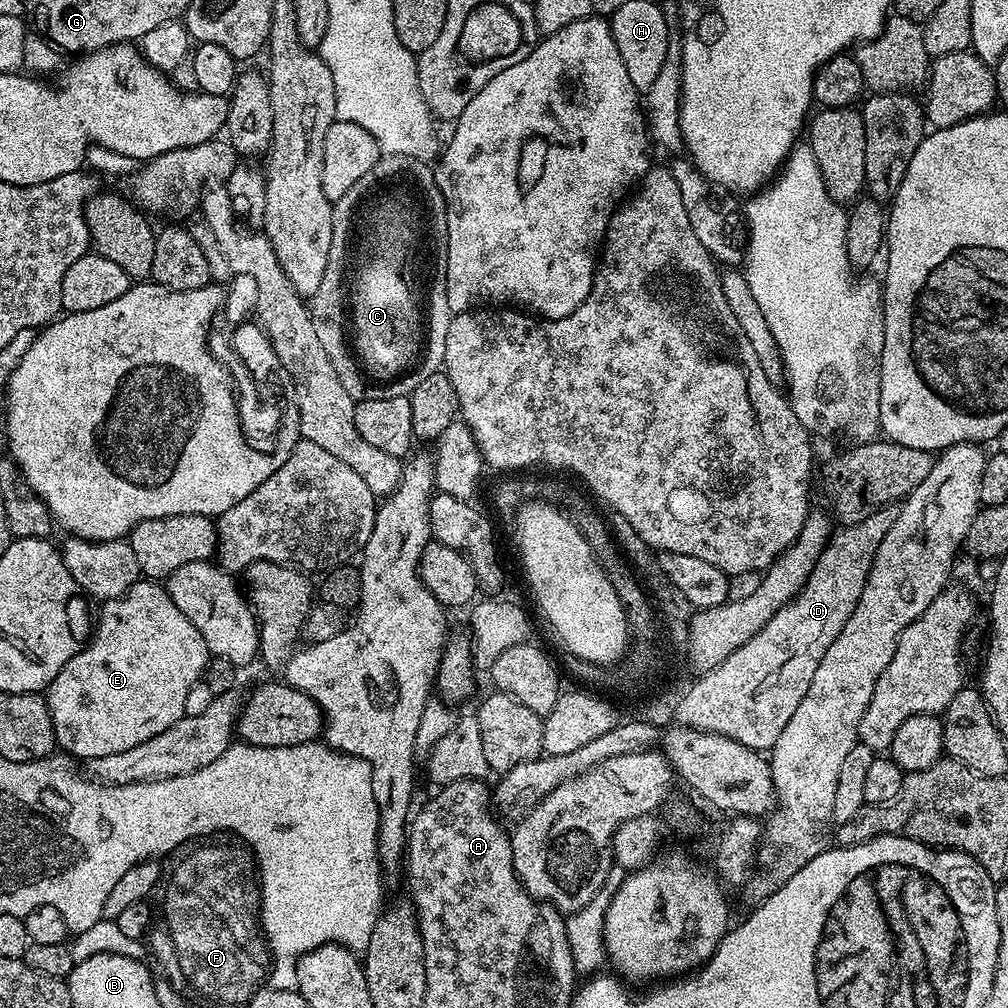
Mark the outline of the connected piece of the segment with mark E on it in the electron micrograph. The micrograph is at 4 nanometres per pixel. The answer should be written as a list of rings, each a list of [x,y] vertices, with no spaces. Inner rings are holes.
[[[155,579],[136,580],[124,596],[103,601],[99,608],[100,621],[92,641],[58,670],[54,682],[46,689],[57,745],[69,757],[82,756],[90,762],[130,750],[181,720],[186,710],[186,694],[190,686],[201,683],[210,659],[208,646],[194,622],[172,601],[167,587]]]

